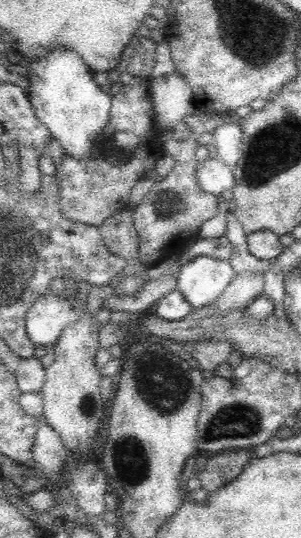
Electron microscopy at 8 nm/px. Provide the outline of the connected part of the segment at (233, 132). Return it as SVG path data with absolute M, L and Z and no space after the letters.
M222 124L213 133L212 144L218 149L217 159L234 168L239 161L243 133L239 124Z

